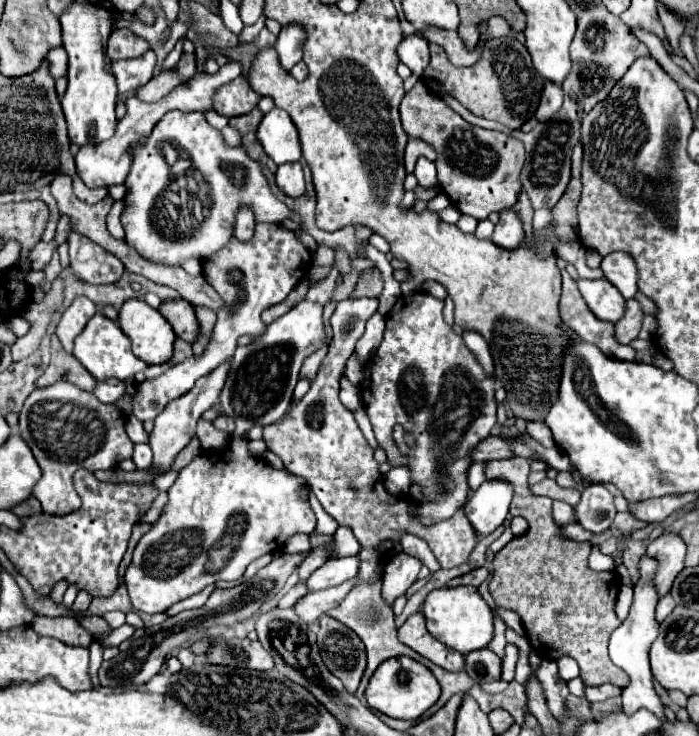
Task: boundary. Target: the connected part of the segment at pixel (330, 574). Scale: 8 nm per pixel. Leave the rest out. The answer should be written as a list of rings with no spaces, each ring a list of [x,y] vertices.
[[[340,557],[340,559],[328,559],[318,571],[314,571],[306,587],[308,591],[320,591],[326,587],[334,587],[338,583],[344,583],[346,579],[352,579],[358,575],[358,557]]]

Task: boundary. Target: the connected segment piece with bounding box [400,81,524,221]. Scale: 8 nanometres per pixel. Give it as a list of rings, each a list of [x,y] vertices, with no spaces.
[[[418,81],[412,91],[404,95],[400,117],[404,131],[410,137],[430,143],[438,153],[438,181],[460,213],[482,221],[488,219],[490,213],[500,213],[518,201],[522,191],[520,169],[524,165],[524,147],[518,139],[500,131],[486,131],[466,123],[440,97],[432,95],[422,81]]]

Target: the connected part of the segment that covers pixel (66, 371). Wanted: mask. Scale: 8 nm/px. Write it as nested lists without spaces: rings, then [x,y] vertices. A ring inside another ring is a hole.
[[[52,335],[50,351],[52,351],[52,361],[46,367],[46,371],[40,375],[36,387],[48,387],[50,383],[56,381],[70,381],[84,391],[90,391],[90,387],[94,387],[96,379],[78,363],[78,359],[74,359],[74,355],[64,351],[56,335]]]

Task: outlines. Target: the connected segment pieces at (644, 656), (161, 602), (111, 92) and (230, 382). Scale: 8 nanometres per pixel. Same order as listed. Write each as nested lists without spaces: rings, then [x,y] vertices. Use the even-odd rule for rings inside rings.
[[[644,555],[640,561],[640,581],[634,587],[634,603],[632,603],[630,615],[626,621],[622,621],[622,625],[610,637],[610,659],[614,665],[618,665],[620,669],[624,669],[630,675],[630,685],[622,689],[622,711],[634,713],[640,707],[644,707],[644,709],[652,711],[654,715],[658,715],[660,719],[664,719],[662,701],[654,691],[654,679],[652,679],[652,671],[650,671],[650,663],[648,663],[648,649],[658,635],[658,623],[656,623],[658,599],[656,599],[654,585],[650,583],[650,579],[654,577],[654,567],[656,567],[656,563]]]
[[[232,439],[228,451],[222,453],[204,453],[186,465],[176,483],[170,487],[170,501],[164,507],[160,519],[152,529],[140,539],[134,549],[132,563],[126,571],[126,587],[130,601],[136,611],[154,615],[164,613],[174,603],[200,593],[204,587],[214,585],[216,581],[236,581],[244,575],[246,567],[262,557],[264,553],[278,553],[284,547],[284,541],[296,533],[310,535],[316,527],[316,517],[308,501],[308,493],[300,493],[304,479],[288,473],[286,469],[274,469],[248,453],[248,439]],[[212,549],[222,549],[224,565],[218,571],[206,571]]]
[[[70,3],[60,15],[62,25],[62,39],[64,49],[68,53],[68,89],[62,97],[62,109],[68,123],[70,141],[76,145],[96,145],[114,133],[116,127],[116,79],[112,75],[110,59],[106,57],[106,43],[110,33],[114,31],[116,15],[98,5],[84,5],[84,3]]]
[[[302,301],[286,315],[266,327],[262,337],[246,347],[238,347],[230,363],[230,373],[220,393],[224,415],[236,421],[234,433],[246,433],[250,427],[266,427],[284,417],[300,375],[302,361],[324,343],[322,305]]]

